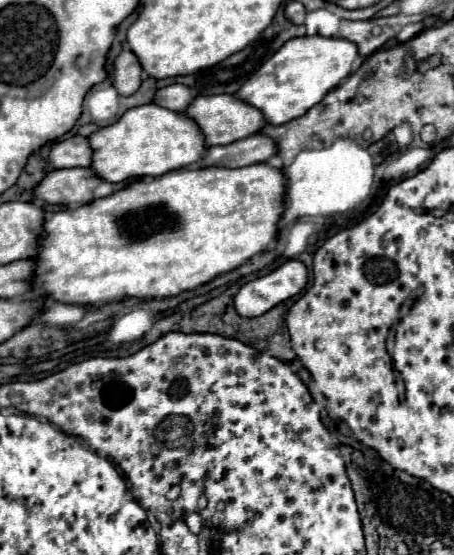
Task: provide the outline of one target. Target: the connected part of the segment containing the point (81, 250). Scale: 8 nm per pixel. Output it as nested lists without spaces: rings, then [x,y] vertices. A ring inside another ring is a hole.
[[[253,163],[247,167],[239,169],[227,169],[227,167],[199,167],[199,169],[179,169],[179,171],[169,171],[161,177],[155,179],[139,179],[123,187],[121,191],[113,193],[111,197],[105,199],[95,199],[93,203],[81,205],[77,209],[67,209],[67,211],[57,211],[51,213],[45,219],[45,231],[47,237],[41,241],[41,253],[35,257],[37,259],[37,287],[35,289],[45,289],[47,297],[59,303],[75,303],[75,305],[105,305],[113,301],[121,301],[125,297],[139,297],[139,299],[153,299],[153,297],[167,297],[167,295],[179,295],[181,291],[195,289],[211,279],[215,279],[221,273],[233,271],[241,267],[245,261],[249,261],[257,253],[265,253],[269,245],[277,239],[279,235],[279,221],[285,215],[285,187],[287,187],[287,177],[283,169],[271,167],[267,163]]]

